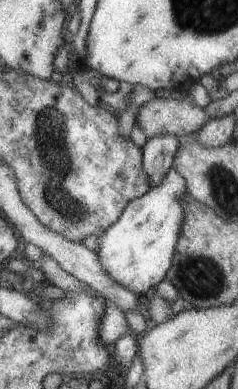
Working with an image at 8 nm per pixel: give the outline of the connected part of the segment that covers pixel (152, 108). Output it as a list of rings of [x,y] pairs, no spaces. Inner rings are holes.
[[[153,97],[142,104],[136,114],[136,123],[143,129],[148,139],[161,134],[178,137],[193,135],[209,120],[210,118],[205,114],[203,107],[197,107],[191,99],[178,101]]]

